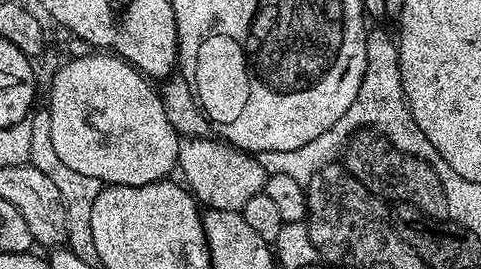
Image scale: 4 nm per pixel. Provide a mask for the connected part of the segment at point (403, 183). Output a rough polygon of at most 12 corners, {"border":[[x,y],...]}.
{"border":[[374,130],[353,134],[343,164],[386,202],[441,219],[447,195],[423,159]]}

